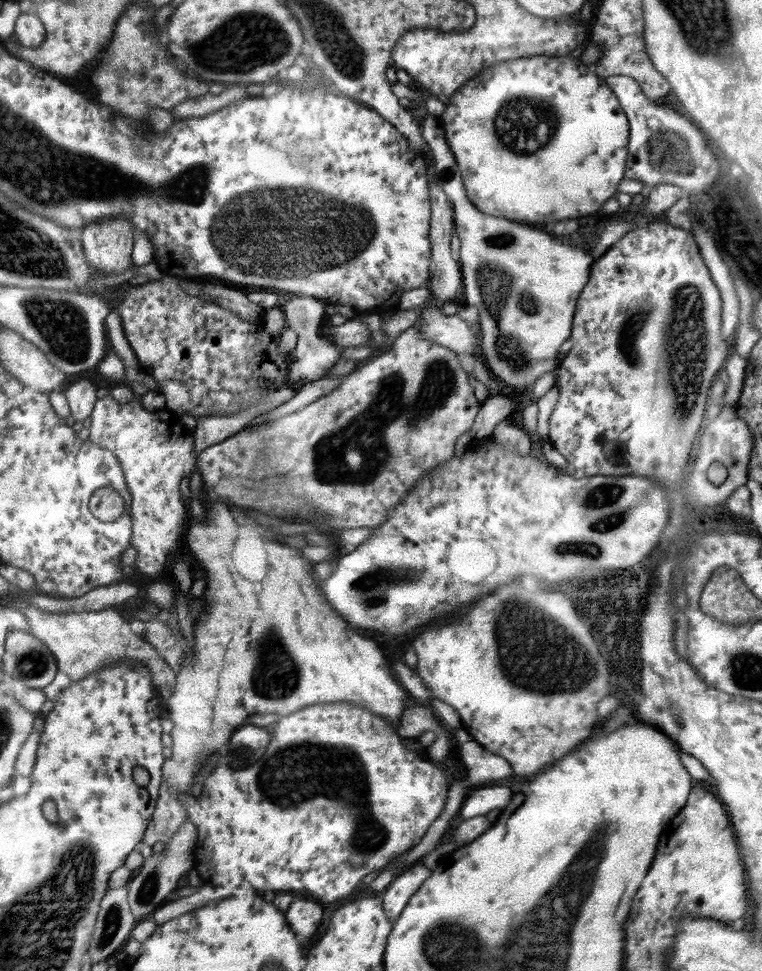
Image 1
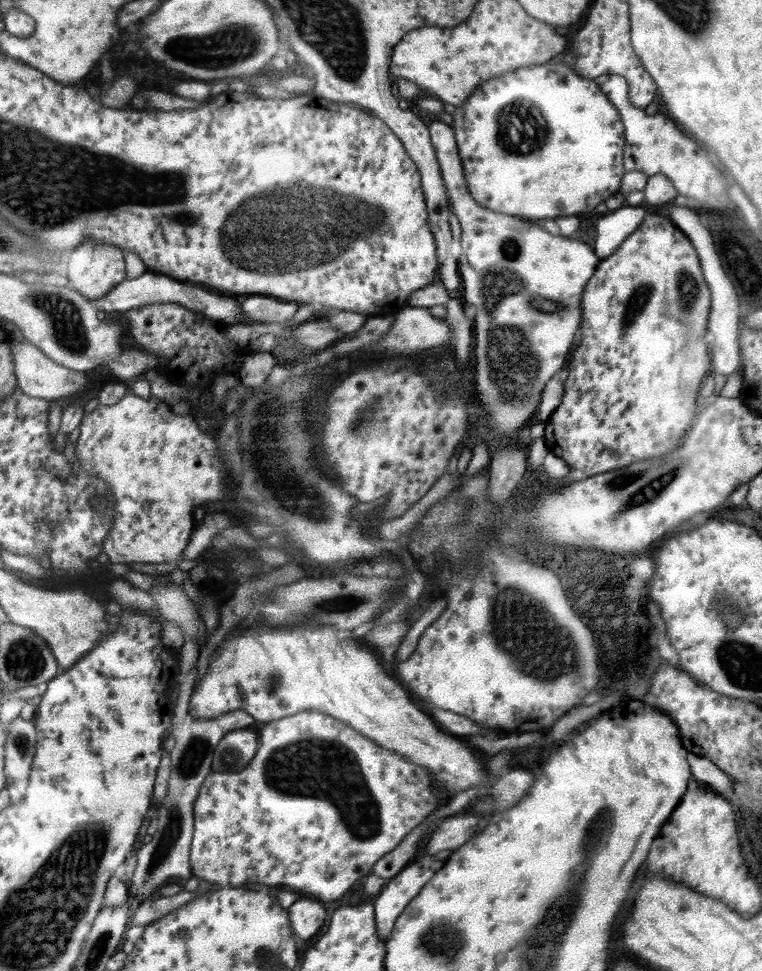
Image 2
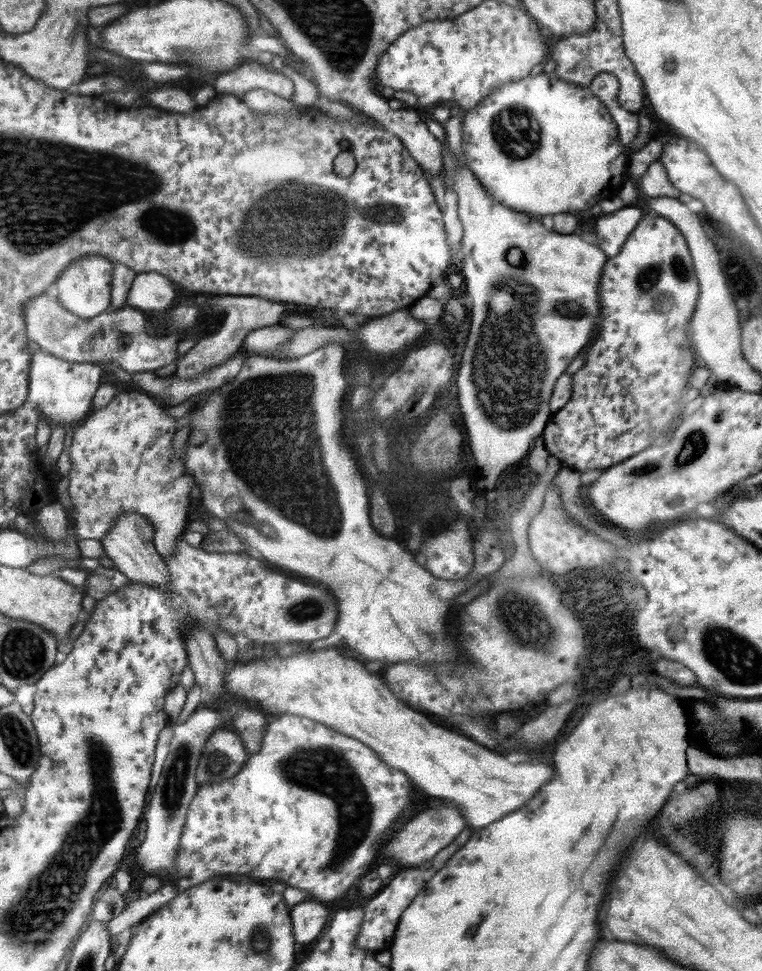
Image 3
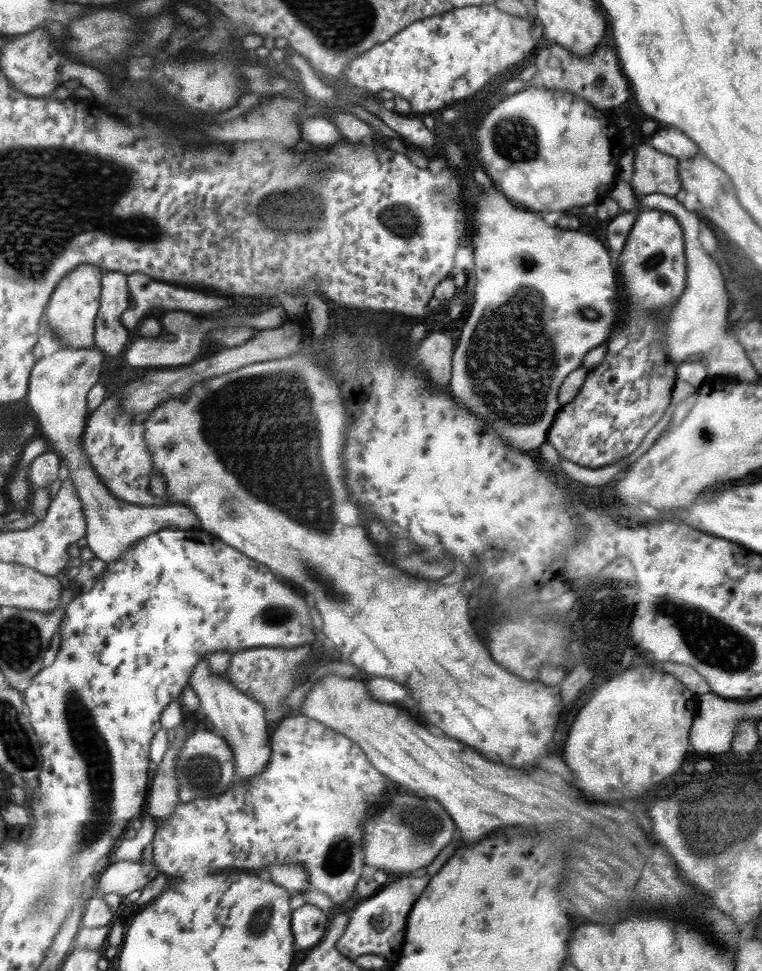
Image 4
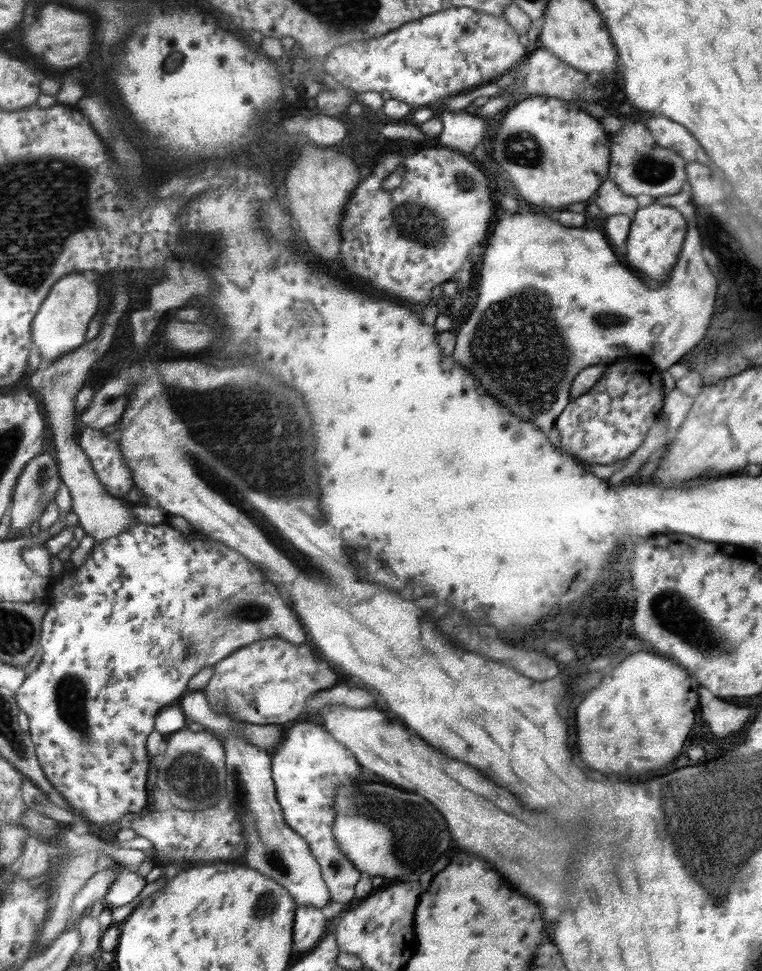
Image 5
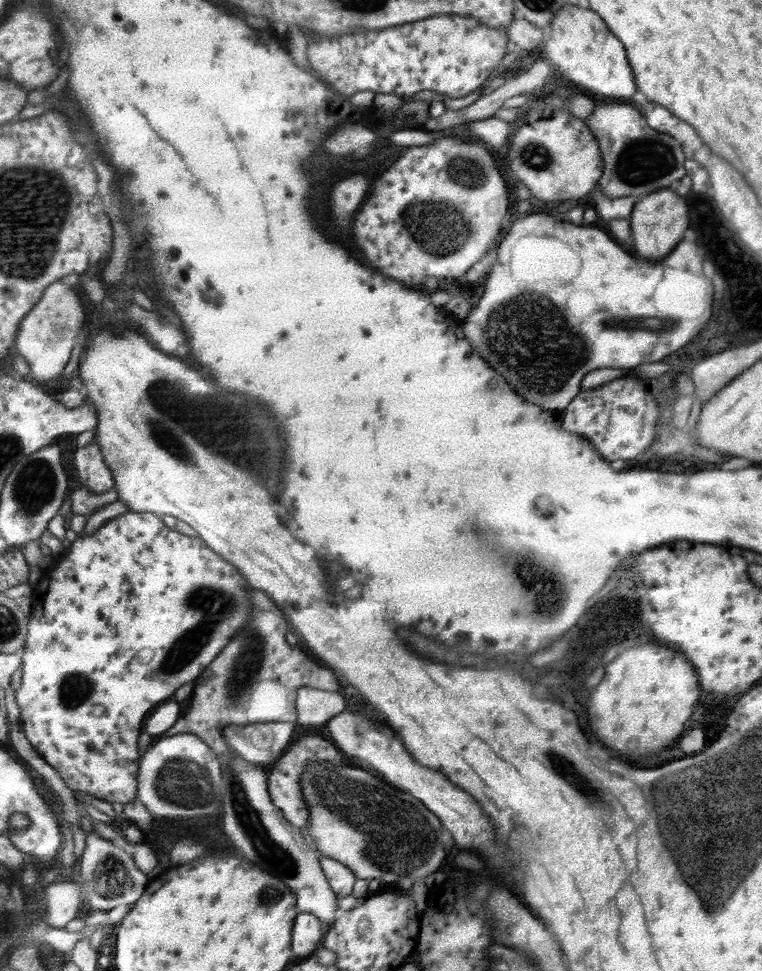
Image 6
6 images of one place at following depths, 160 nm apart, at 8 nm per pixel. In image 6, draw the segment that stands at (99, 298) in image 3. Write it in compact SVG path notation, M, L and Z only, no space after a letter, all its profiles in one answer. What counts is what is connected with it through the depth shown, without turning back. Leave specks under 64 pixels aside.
M59 281L50 284L24 320L20 321L14 347L30 365L29 378L38 385L50 384L62 378L76 336L80 334L80 328L86 320L82 296L74 287Z

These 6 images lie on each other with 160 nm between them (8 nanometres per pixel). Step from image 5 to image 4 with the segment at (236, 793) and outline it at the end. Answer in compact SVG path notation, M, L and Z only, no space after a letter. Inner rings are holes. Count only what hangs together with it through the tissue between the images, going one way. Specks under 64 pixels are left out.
M206 660L196 664L188 683L198 696L200 710L215 725L215 733L230 745L235 758L236 779L247 781L260 774L266 768L271 755L268 722L263 704L240 693L229 683L228 679L224 678L223 674L212 674ZM299 862L267 864L267 866L264 866L263 872L268 880L289 892L303 892L311 887L308 880L309 874Z

